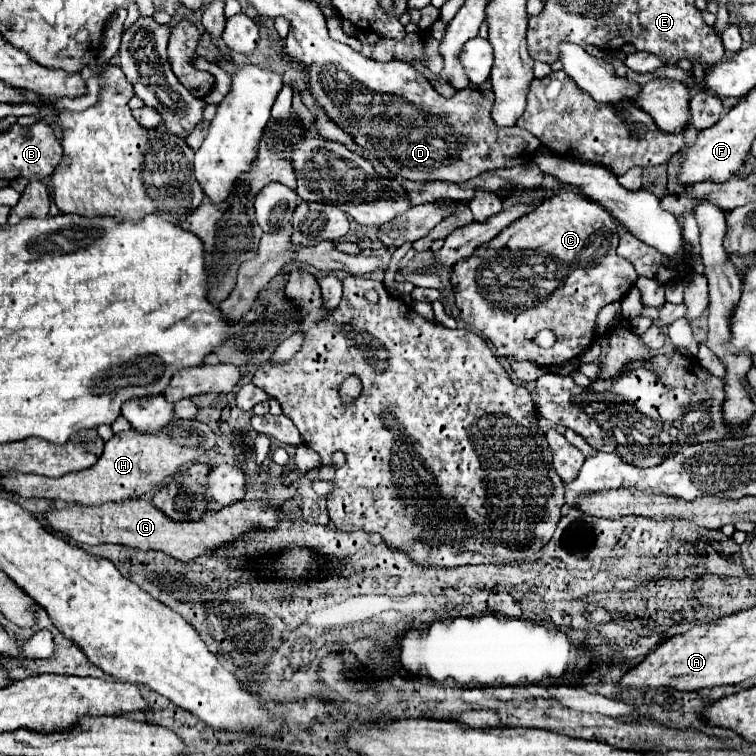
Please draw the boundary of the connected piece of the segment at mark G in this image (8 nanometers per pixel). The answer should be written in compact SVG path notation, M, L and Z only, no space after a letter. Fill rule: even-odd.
M130 499L120 503L110 502L102 506L66 504L64 508L54 508L46 512L44 518L52 530L62 532L82 544L114 542L114 544L126 544L142 550L162 550L172 558L188 562L200 554L212 554L212 550L218 544L230 542L254 526L274 528L278 522L278 512L276 508L262 502L240 500L220 510L208 510L196 522L176 522L168 518L162 510L158 510L154 504L141 499Z

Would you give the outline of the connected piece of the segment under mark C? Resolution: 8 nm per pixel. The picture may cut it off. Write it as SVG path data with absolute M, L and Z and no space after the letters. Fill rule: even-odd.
M560 190L552 198L544 200L536 210L520 218L520 222L514 222L490 242L478 246L470 258L452 268L450 280L454 284L460 318L482 332L484 338L494 344L498 356L514 358L518 362L528 360L538 366L554 366L576 360L594 342L596 314L600 308L626 296L638 278L634 266L616 254L618 242L618 220L614 220L602 204L574 190ZM500 250L506 250L506 254L498 256ZM518 250L540 250L538 254L544 258L516 258ZM540 328L554 330L556 344L552 348L544 350L532 342Z

